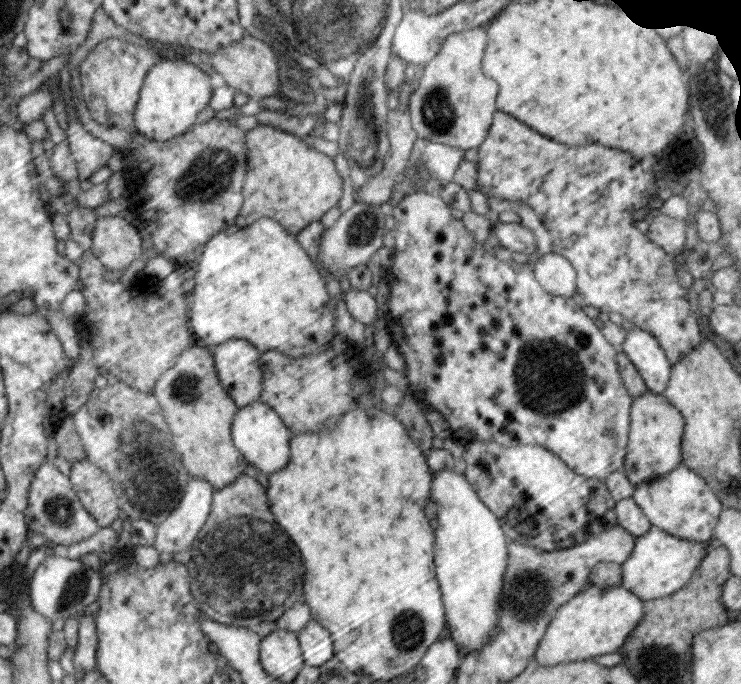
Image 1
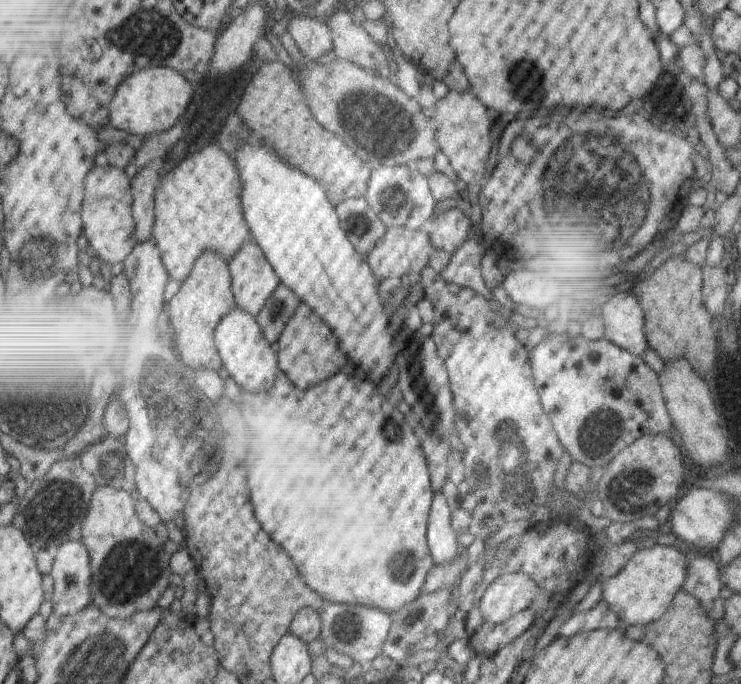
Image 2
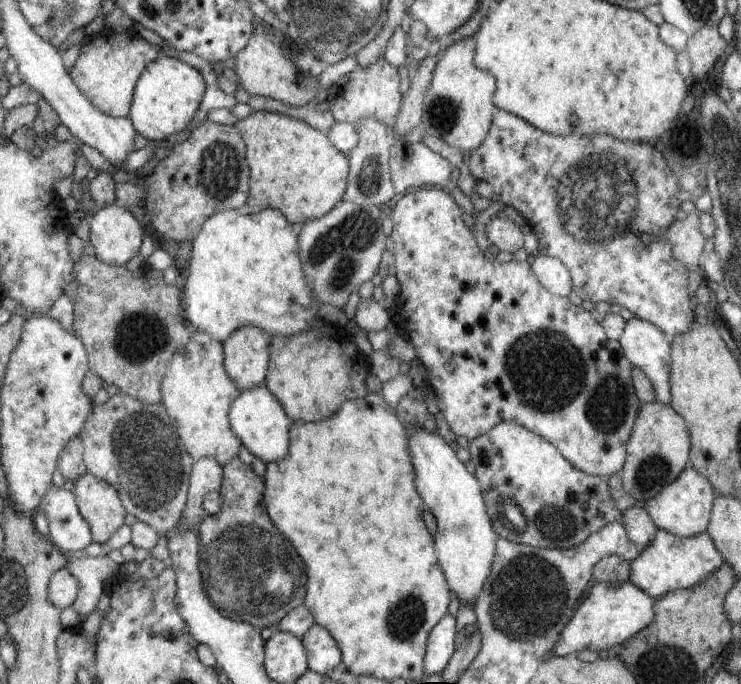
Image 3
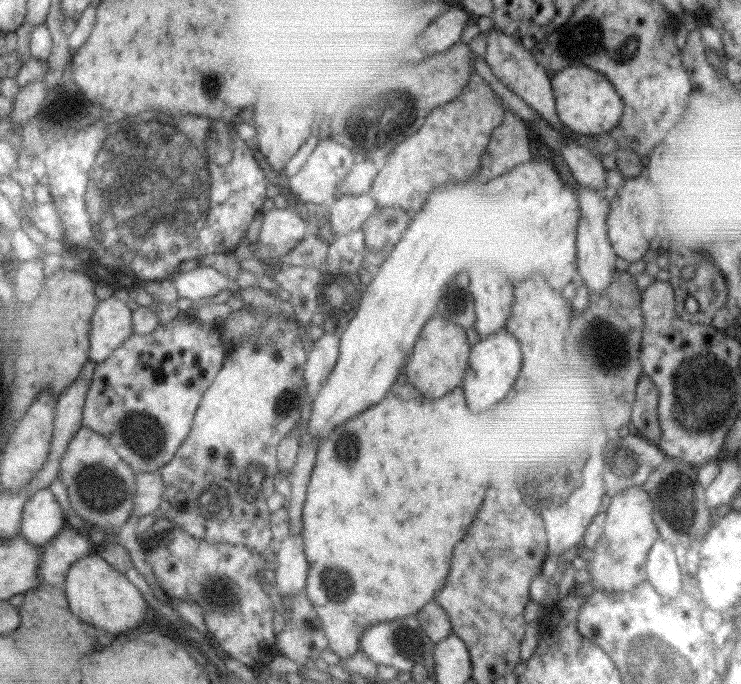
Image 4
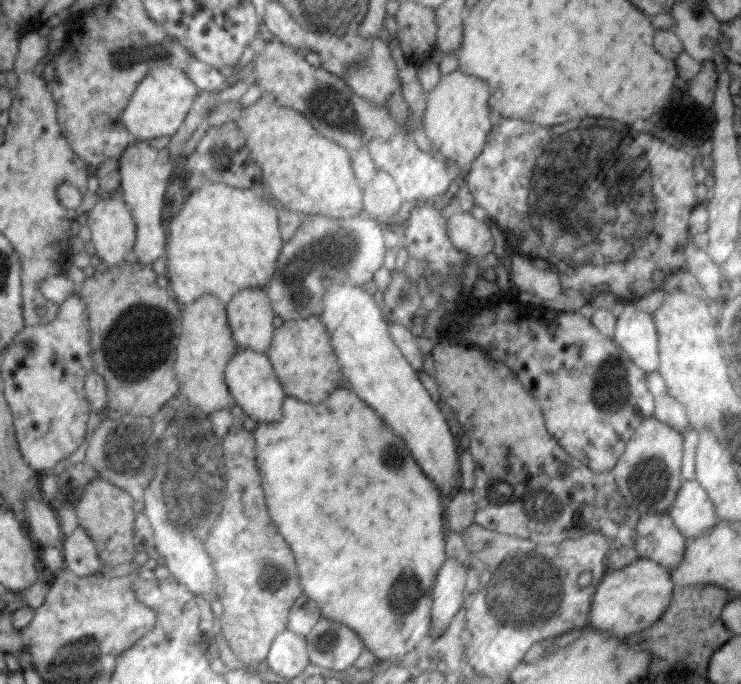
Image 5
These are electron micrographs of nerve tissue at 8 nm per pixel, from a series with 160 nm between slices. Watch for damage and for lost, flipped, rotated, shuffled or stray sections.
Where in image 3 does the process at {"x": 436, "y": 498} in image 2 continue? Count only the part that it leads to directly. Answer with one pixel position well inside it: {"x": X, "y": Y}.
{"x": 439, "y": 651}

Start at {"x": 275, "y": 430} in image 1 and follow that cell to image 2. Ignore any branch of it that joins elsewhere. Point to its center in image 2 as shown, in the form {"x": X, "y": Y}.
{"x": 246, "y": 353}

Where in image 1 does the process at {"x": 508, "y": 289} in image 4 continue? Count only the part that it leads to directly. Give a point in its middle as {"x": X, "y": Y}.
{"x": 240, "y": 366}

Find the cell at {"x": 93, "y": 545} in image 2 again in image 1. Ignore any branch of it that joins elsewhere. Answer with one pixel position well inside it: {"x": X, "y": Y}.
{"x": 93, "y": 485}

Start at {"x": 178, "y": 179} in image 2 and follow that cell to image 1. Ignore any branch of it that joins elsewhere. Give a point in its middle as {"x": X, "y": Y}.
{"x": 255, "y": 284}

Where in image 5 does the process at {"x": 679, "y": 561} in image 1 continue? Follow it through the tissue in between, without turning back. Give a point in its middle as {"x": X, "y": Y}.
{"x": 739, "y": 556}

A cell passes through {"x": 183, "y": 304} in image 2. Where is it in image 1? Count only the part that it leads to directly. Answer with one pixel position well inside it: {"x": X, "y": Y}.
{"x": 202, "y": 416}

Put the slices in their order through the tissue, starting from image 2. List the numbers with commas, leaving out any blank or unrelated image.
2, 4, 5, 3, 1

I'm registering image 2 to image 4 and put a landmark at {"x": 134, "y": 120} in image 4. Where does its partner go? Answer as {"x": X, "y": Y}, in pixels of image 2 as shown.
{"x": 606, "y": 120}

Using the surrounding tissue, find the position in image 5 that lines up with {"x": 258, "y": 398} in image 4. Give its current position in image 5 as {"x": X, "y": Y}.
{"x": 482, "y": 398}

